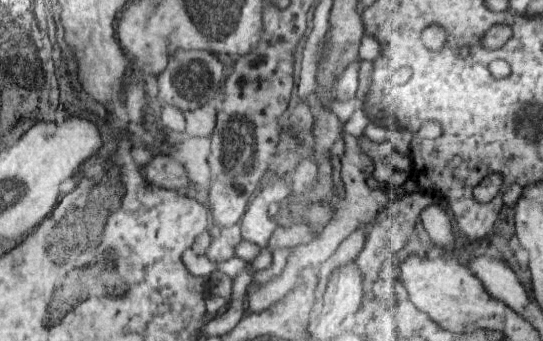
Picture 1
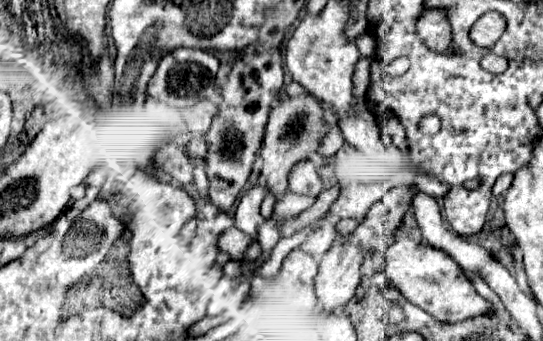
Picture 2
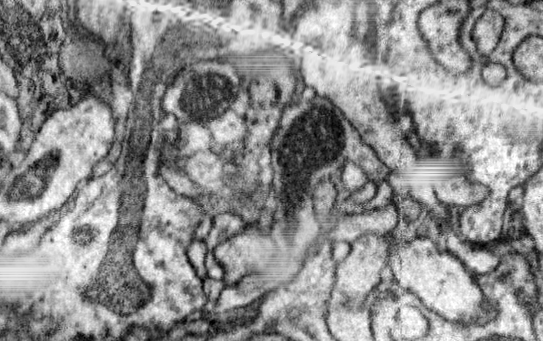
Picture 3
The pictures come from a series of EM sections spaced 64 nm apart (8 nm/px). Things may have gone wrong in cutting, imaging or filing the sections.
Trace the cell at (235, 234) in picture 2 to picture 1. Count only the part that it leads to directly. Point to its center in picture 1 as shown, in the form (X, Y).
(247, 251)

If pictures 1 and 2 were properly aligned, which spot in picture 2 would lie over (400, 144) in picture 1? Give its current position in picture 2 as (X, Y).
(393, 137)

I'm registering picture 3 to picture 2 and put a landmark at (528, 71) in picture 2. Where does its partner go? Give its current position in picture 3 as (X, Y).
(525, 78)

